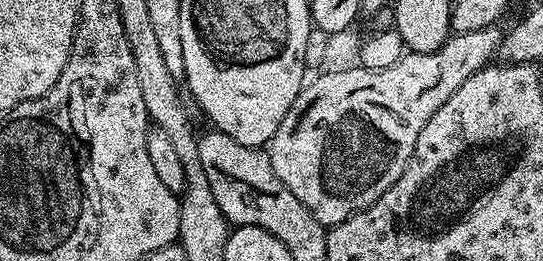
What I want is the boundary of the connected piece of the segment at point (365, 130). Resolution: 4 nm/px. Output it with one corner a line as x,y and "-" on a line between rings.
492,25
479,31
455,33
436,52
407,52
399,62
392,64
392,68
327,69
311,77
296,96
292,108
288,108
284,120
280,120
280,128
276,128
270,137
268,153
276,176
280,176
288,192
292,192
292,196
296,196
296,200
300,200
300,204
304,204
304,208
308,208
308,212
312,212
312,216
327,228
338,226
361,210
368,209
384,196
384,192
388,192
388,188
392,188
392,184
396,184
416,148
424,124
432,120
440,104
444,104
448,96
468,80
468,76
487,65
493,59
490,57
498,54
498,45
504,35
498,29
497,25

